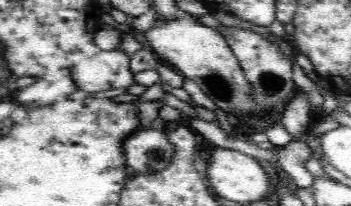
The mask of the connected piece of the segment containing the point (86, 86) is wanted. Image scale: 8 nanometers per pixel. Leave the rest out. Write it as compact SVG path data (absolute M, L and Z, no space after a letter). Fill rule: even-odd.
M119 30L118 33L120 33L120 38L123 39L123 41L114 48L114 50L108 50L108 51L100 51L96 56L92 58L88 58L86 60L83 60L80 64L74 66L74 68L71 69L71 79L74 81L74 84L77 86L77 90L84 90L84 92L104 92L104 90L112 90L112 88L131 88L132 84L135 83L134 80L134 74L132 74L131 68L130 68L130 53L131 53L131 46L134 44L138 39L132 38L129 34L125 32L121 32Z

